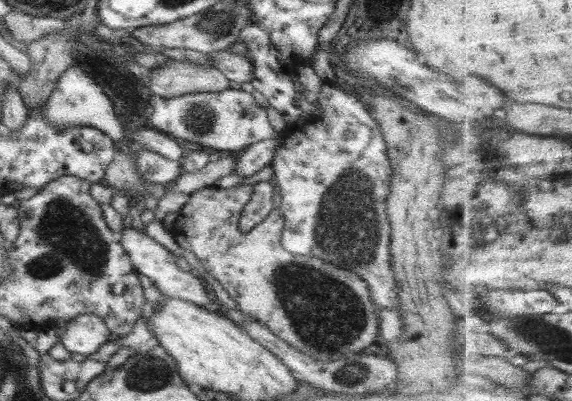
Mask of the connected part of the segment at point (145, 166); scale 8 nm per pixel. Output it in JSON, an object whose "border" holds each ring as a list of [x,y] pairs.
{"border":[[[141,150],[141,154],[136,155],[136,170],[144,180],[149,182],[170,185],[179,176],[179,166],[177,161],[169,161],[151,150]]]}

